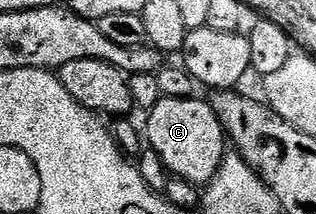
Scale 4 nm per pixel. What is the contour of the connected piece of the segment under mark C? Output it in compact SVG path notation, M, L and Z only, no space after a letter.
M200 97L190 99L166 99L158 101L154 109L147 112L148 135L146 131L146 143L160 154L160 159L172 170L171 174L178 179L185 179L197 185L207 185L212 182L220 168L220 163L225 157L226 136L220 119L214 113L211 102L200 100Z

